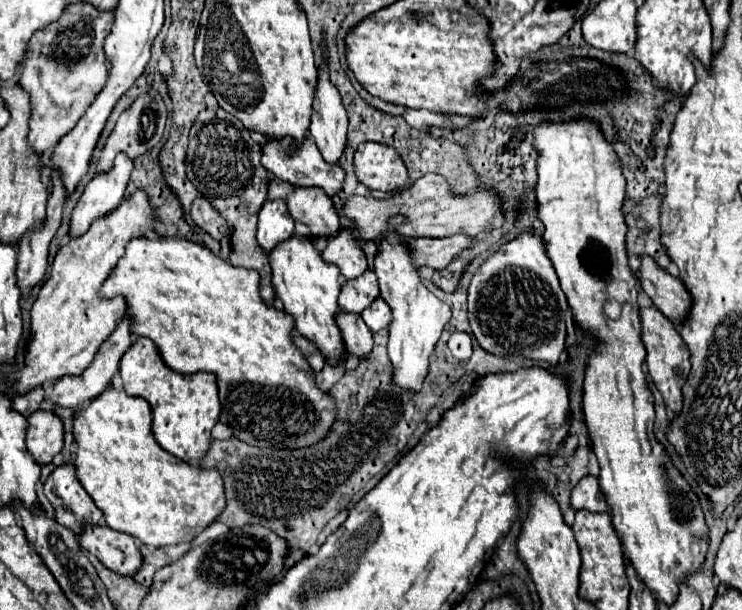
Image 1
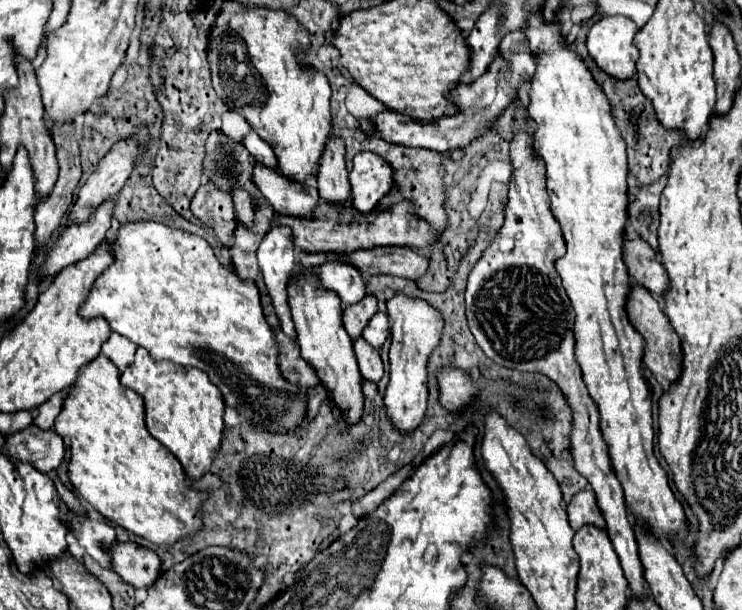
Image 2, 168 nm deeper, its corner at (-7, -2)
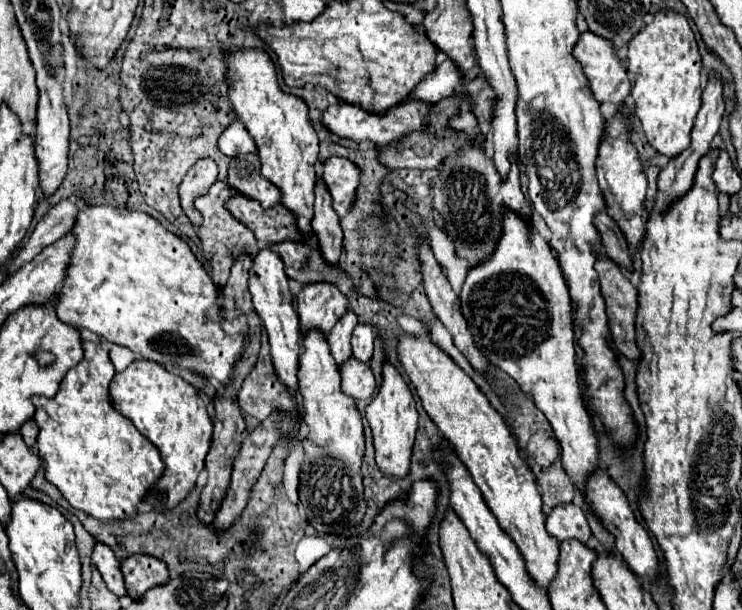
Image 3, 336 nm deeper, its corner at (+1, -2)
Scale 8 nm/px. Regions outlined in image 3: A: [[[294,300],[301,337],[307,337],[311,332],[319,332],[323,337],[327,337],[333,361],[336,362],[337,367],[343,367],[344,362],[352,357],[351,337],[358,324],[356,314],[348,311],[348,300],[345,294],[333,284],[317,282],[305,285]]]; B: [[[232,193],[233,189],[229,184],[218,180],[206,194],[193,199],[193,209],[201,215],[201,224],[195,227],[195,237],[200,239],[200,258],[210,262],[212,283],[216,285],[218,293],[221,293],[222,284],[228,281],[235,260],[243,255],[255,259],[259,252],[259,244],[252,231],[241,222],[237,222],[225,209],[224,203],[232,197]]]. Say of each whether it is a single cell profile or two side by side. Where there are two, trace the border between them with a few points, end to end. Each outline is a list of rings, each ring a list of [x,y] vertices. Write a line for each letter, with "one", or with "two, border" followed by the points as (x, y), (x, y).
A: two, border (347, 310), (329, 330), (327, 337)
B: one

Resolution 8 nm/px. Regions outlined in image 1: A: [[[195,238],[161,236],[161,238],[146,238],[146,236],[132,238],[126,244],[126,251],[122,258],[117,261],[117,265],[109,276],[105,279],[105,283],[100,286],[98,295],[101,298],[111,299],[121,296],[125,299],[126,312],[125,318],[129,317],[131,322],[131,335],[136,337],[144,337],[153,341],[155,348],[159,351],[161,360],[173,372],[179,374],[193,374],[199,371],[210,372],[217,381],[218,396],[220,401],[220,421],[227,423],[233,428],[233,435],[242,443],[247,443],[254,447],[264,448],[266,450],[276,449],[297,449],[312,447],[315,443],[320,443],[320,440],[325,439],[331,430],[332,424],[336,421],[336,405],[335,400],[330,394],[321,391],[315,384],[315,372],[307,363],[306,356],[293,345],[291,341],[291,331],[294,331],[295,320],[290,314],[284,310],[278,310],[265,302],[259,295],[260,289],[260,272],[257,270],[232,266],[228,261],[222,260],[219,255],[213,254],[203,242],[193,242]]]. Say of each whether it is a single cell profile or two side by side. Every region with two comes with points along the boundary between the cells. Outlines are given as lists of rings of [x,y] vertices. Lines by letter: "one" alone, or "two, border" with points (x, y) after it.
A: one

